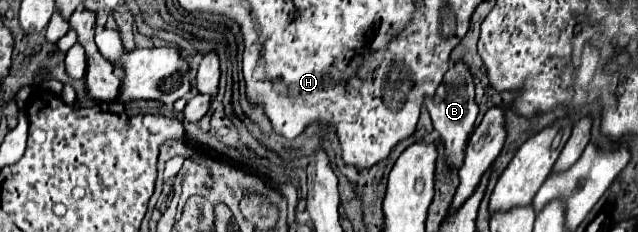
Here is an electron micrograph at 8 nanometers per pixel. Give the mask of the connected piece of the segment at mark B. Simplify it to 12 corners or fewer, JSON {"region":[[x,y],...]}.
{"region":[[463,62],[425,100],[449,170],[459,170],[479,106]]}

